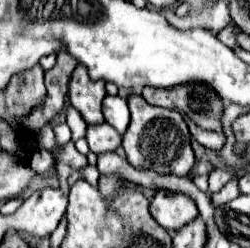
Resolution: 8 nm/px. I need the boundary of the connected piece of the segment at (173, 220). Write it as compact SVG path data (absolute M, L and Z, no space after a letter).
M157 192L149 210L153 218L161 222L161 226L165 226L169 232L177 232L199 218L197 204L189 196L177 192Z

